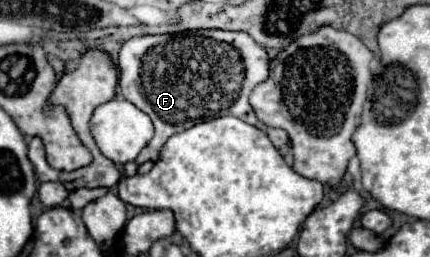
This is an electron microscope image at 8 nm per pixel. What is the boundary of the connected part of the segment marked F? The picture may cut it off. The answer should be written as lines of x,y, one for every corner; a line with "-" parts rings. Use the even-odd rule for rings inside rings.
194,30
194,32
182,32
182,34
162,34
162,36
136,36
124,42
120,56
118,56
118,70
120,70
120,92
122,96
132,102
136,108
140,108
144,114
150,116
154,124
154,138
144,146
144,150
138,154
136,163
139,165
160,158
160,148
164,142
186,128
192,128
198,122
208,122
220,116
236,116
268,134
272,144
276,148
282,148
288,144
288,134
280,128
268,128
264,126
256,116
254,110
248,104
248,96
254,90
256,84
264,82
268,78
268,54
262,46
258,46
248,34
244,32
226,32
226,30

